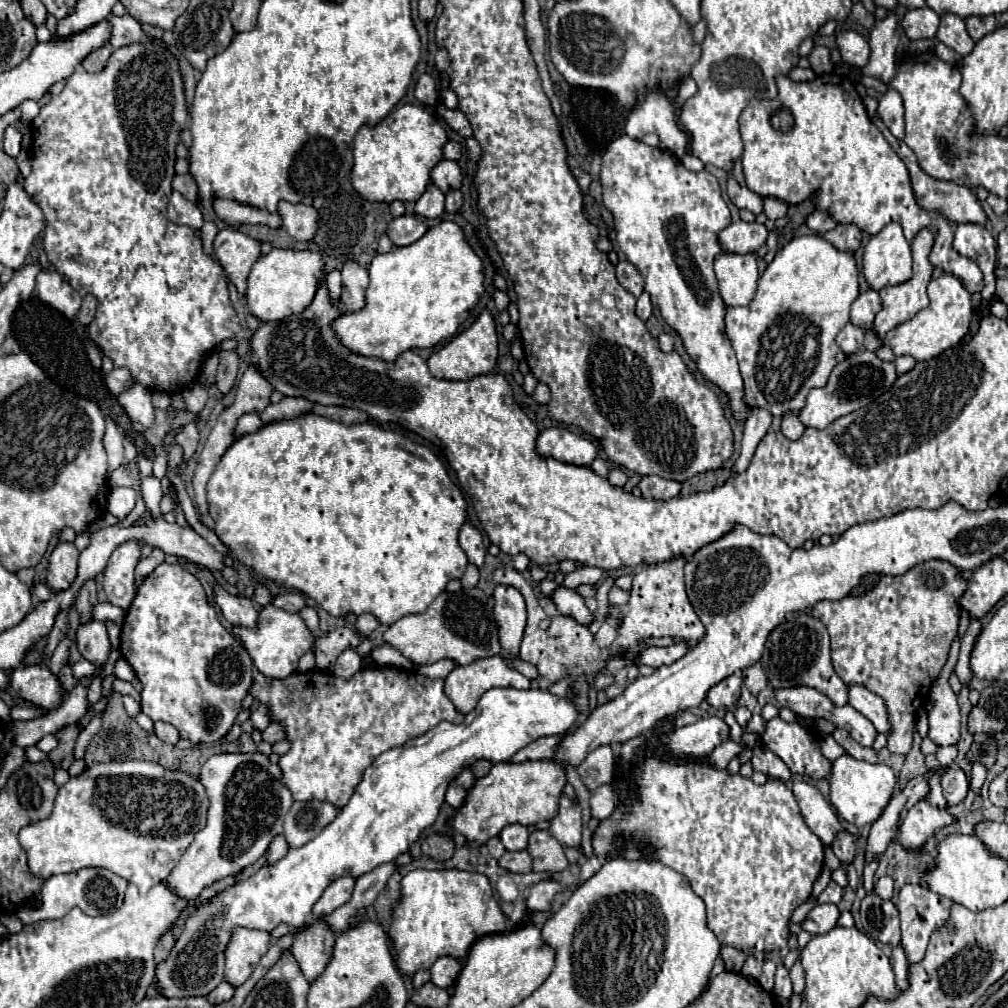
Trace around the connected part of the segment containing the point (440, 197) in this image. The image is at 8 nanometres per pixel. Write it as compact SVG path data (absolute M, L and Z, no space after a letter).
M432 183L426 187L426 193L416 201L416 213L426 219L436 219L444 211L444 193Z

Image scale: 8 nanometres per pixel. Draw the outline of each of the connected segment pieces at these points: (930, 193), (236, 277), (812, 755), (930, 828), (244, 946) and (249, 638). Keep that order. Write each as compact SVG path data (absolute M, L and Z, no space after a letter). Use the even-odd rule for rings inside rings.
M896 141L890 143L892 149L898 153L898 157L904 161L904 165L908 167L910 171L910 183L912 183L912 191L914 191L914 197L918 201L918 205L924 209L924 211L940 211L950 223L978 223L978 225L984 225L986 223L986 213L980 205L980 201L976 199L974 191L966 185L958 185L958 183L952 183L952 181L938 181L930 175L926 175L920 167L918 167L918 161L916 161L916 155L914 151L904 143L904 141Z
M234 227L218 231L214 239L214 255L226 273L226 277L236 285L238 293L246 293L246 279L260 257L260 243Z
M780 717L770 719L762 743L776 753L792 773L812 779L830 775L832 763L820 753L820 743L798 723L786 723Z
M926 799L918 801L908 815L904 817L898 833L898 841L904 847L918 849L922 847L930 835L934 835L936 829L954 823L954 817L946 809L936 809L932 807Z
M236 927L224 957L226 957L226 981L234 987L242 985L262 959L262 955L270 947L270 933L258 931L258 929L246 929L246 927Z
M268 605L260 611L260 621L256 629L234 627L232 633L242 639L256 669L270 679L286 679L288 675L292 675L298 669L298 659L314 647L314 635L304 623L304 619L298 613L288 613L274 605Z

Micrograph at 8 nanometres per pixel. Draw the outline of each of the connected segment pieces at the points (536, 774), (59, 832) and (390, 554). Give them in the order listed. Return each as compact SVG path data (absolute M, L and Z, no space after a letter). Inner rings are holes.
M540 759L540 761L522 761L522 763L508 763L500 761L494 763L490 773L474 783L474 787L468 791L464 807L460 807L452 819L452 831L466 835L468 843L486 843L490 837L496 837L502 827L510 823L520 825L536 825L540 821L550 821L558 813L558 803L562 797L566 785L566 773L564 767L554 759Z
M150 761L96 763L78 777L70 777L70 781L60 787L50 817L22 827L18 841L28 855L30 873L40 879L72 873L82 867L104 867L146 893L154 883L168 879L194 835L206 825L206 811L208 799L200 779L182 771L170 771Z
M306 413L294 419L268 423L260 431L242 435L230 445L230 449L216 465L208 481L206 493L210 515L216 521L216 535L230 549L230 553L234 553L234 559L238 563L246 565L260 579L268 579L286 589L296 589L304 593L306 597L314 599L322 609L326 609L332 617L346 617L348 613L358 617L362 613L370 613L378 619L378 623L392 625L406 615L424 613L428 605L436 599L436 595L446 589L448 581L460 579L468 565L468 557L458 545L458 531L466 521L466 501L462 497L462 491L452 483L442 461L428 447L418 445L400 433L386 431L370 421L358 425L344 425L314 413Z

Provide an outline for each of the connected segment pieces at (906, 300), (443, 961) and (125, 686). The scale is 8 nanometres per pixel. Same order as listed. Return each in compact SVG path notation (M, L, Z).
M922 229L918 231L918 235L914 237L912 241L912 257L914 257L914 273L908 281L900 283L900 285L892 285L892 287L884 287L880 289L880 295L882 295L882 311L876 315L876 321L874 321L874 329L880 337L884 337L886 331L906 323L908 319L912 319L920 309L924 309L928 305L928 295L926 295L926 287L932 279L932 263L928 261L928 255L930 255L930 249L934 245L934 231L932 229Z
M440 957L430 969L432 983L442 987L442 989L448 989L448 987L452 987L456 983L456 979L460 975L460 969L462 969L462 963L458 959L454 959L454 957Z
M116 679L116 681L114 681L114 691L116 691L116 693L122 693L122 695L131 695L138 702L141 702L140 693L134 691L134 687L132 687L130 683L126 683L126 681L120 681L120 679Z

